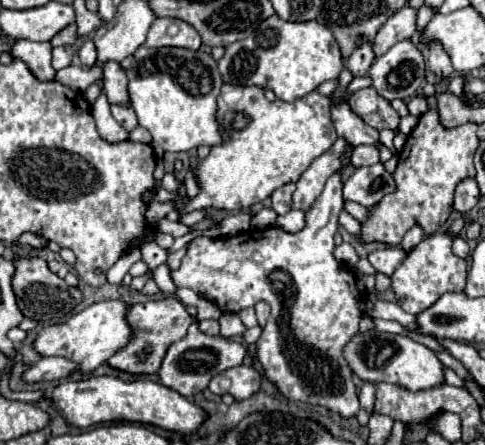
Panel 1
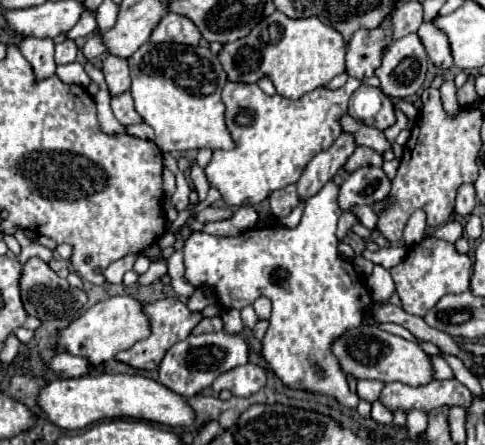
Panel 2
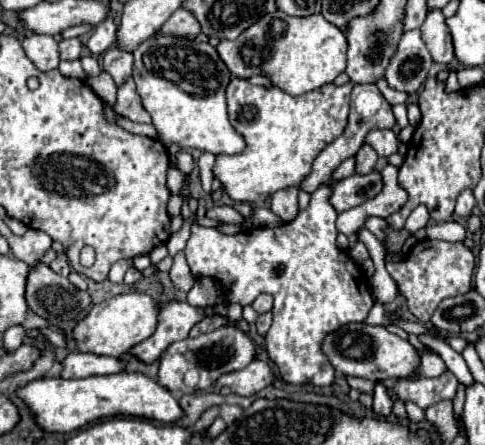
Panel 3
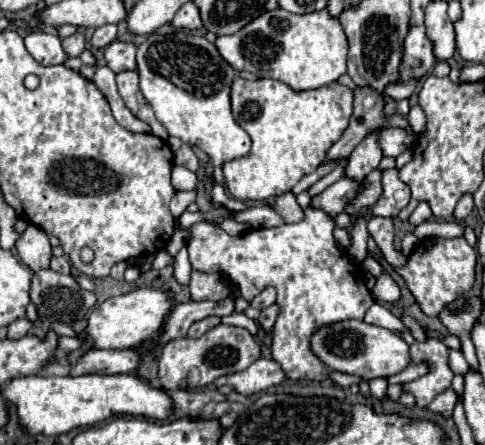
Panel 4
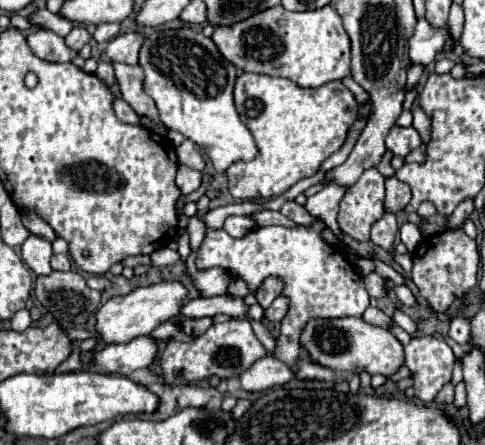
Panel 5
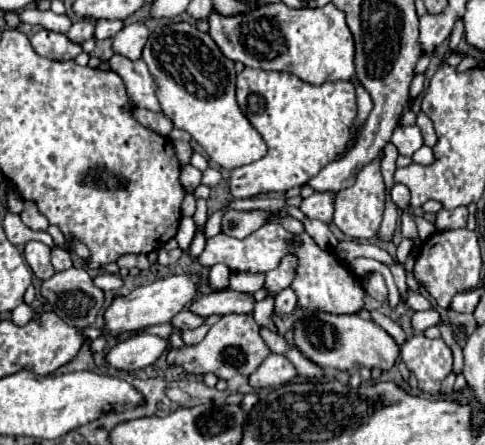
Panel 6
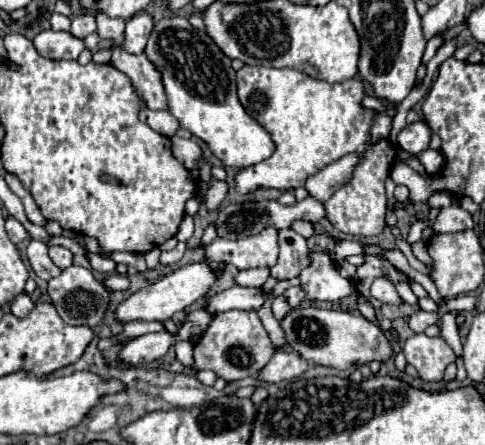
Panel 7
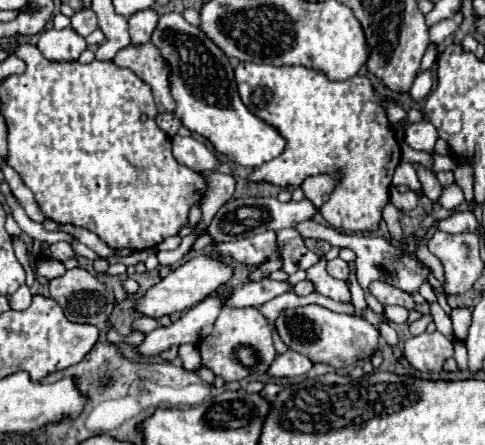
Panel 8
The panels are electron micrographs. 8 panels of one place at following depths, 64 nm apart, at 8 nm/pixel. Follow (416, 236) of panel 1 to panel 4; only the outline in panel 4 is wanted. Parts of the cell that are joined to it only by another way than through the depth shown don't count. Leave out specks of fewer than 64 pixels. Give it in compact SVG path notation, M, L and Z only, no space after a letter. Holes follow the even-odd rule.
M422 202L422 204L412 212L412 216L410 216L410 224L418 226L420 222L424 222L424 220L428 220L428 218L432 218L432 210L430 210L430 206L428 206L426 202Z

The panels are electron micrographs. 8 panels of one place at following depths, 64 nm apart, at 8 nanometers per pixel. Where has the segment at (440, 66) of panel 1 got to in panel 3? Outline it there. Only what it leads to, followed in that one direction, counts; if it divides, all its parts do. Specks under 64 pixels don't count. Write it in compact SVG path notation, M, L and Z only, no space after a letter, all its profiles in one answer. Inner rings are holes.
M434 8L428 12L420 30L422 30L422 40L426 42L430 54L436 62L452 62L454 60L452 36L448 32L446 18L440 8Z

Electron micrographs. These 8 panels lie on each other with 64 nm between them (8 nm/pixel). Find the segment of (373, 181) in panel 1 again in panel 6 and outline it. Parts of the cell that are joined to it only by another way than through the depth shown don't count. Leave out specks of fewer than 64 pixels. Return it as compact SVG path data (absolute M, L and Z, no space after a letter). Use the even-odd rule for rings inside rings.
M316 192L310 198L302 200L300 210L304 212L306 218L316 218L316 220L322 220L328 224L328 222L332 222L332 212L334 212L332 198L334 198L332 192L322 192L322 194Z

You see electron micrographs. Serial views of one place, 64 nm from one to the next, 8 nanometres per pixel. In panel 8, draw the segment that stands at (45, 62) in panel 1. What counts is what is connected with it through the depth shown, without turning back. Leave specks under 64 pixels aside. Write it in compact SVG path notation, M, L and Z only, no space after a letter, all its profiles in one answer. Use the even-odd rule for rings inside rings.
M72 28L64 30L46 30L40 34L38 50L44 58L52 62L68 62L78 60L78 56L86 50L86 40Z

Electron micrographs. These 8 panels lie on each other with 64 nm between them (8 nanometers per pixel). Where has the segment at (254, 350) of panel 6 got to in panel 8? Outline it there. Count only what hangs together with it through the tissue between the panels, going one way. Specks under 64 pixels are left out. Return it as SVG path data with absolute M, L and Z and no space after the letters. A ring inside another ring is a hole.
M224 306L214 324L212 334L200 342L200 354L202 354L202 366L210 368L226 382L242 380L250 374L262 376L264 372L268 372L272 360L276 358L276 350L272 344L272 326L252 306L250 308Z

